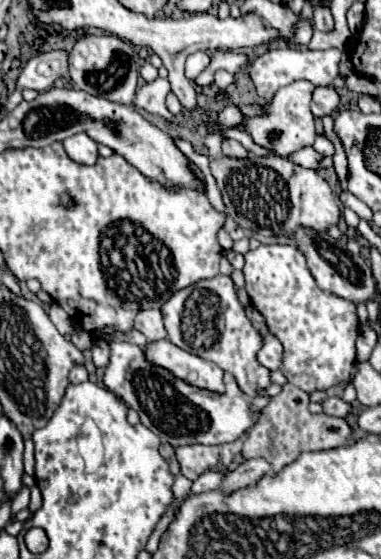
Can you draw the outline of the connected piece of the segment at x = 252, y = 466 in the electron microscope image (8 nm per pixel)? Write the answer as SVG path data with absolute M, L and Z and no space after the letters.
M252 458L252 460L246 460L242 466L238 466L236 470L228 472L226 480L222 482L220 490L230 494L242 486L252 486L254 482L258 482L258 478L262 478L264 472L270 472L272 466L264 460L264 458Z

